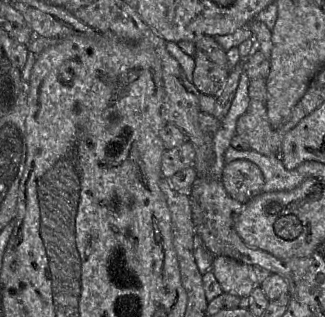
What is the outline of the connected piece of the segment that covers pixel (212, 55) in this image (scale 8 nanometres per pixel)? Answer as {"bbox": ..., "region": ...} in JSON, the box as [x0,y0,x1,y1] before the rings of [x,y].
{"bbox":[191,36,230,97],"region":[[[203,36],[194,45],[195,68],[191,82],[201,94],[217,97],[230,73],[226,51],[212,36]]]}

